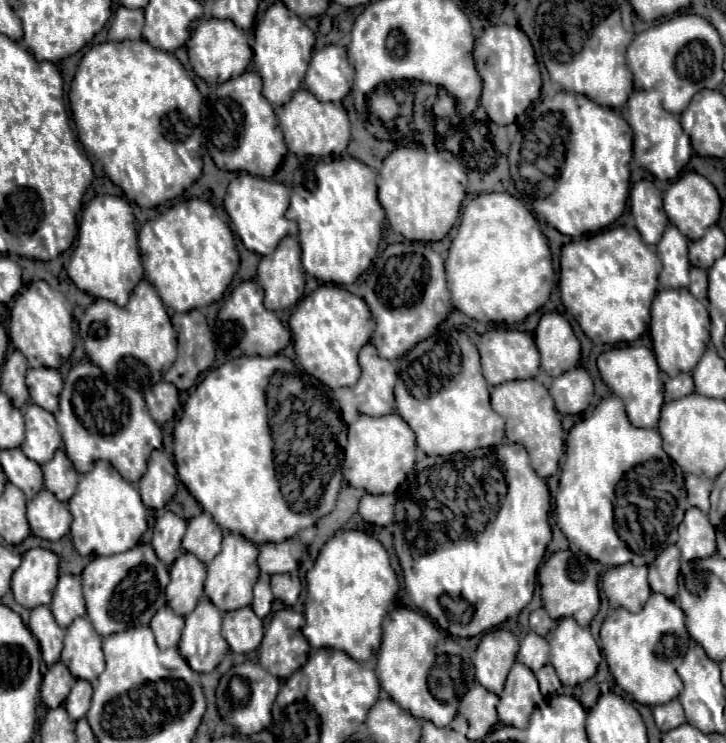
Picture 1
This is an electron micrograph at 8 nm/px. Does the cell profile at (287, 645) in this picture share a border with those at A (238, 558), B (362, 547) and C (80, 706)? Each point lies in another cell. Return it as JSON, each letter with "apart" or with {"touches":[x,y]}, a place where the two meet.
{"A":"apart","B":{"touches":[303,633]},"C":"apart"}

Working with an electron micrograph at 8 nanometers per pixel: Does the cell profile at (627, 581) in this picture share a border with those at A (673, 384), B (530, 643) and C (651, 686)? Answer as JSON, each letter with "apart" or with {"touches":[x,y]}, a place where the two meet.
{"A":"apart","B":"apart","C":{"touches":[632,611]}}

